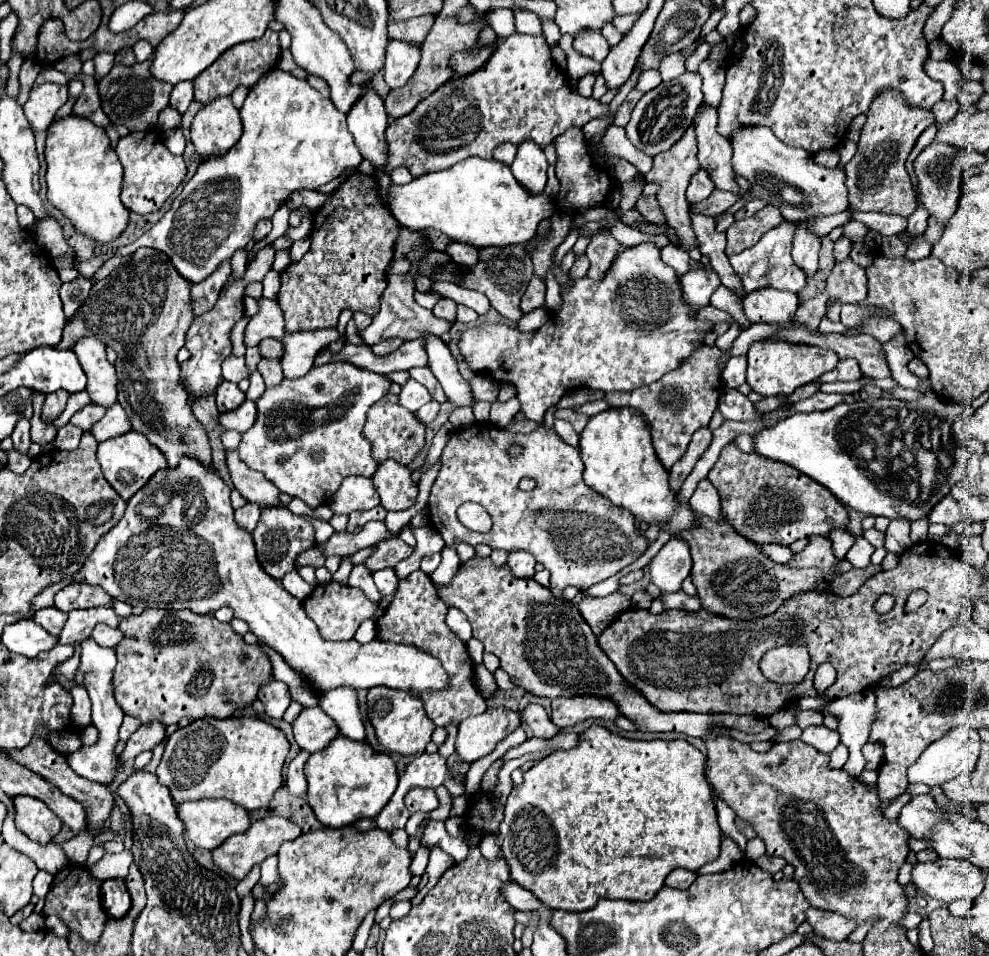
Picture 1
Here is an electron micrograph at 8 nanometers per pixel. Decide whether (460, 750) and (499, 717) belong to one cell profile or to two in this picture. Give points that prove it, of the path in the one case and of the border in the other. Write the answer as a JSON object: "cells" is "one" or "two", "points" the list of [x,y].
{"cells":"one","points":[[487,736]]}

